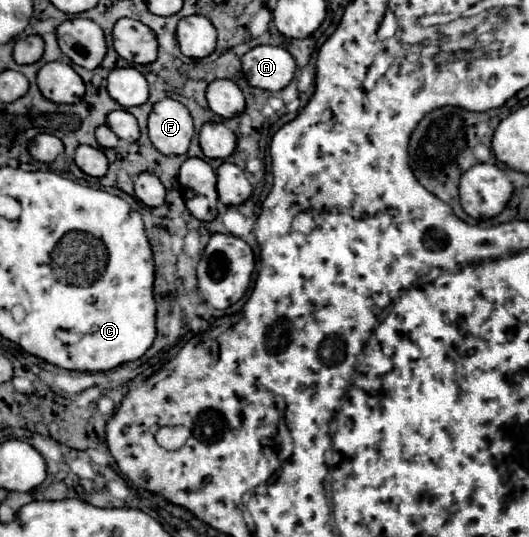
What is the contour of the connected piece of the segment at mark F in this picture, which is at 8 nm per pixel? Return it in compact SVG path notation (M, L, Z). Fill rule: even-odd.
M159 100L149 114L149 140L161 154L185 154L193 136L193 120L189 110L173 100Z

